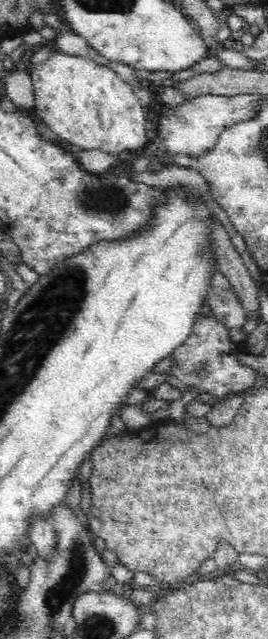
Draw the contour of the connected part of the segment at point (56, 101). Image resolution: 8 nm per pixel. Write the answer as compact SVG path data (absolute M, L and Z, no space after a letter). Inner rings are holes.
M53 50L41 66L29 65L36 114L61 141L82 150L100 149L112 155L146 148L151 142L152 135L144 128L147 110L133 91L135 84L122 80L110 68L58 50Z

